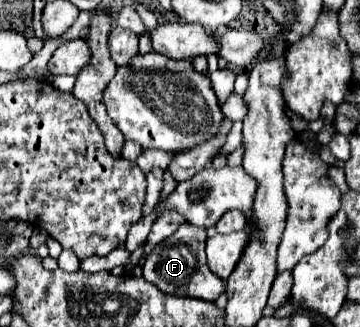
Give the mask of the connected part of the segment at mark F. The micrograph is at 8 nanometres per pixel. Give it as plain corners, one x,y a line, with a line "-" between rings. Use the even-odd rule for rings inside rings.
181,225
175,235
171,235
167,241
163,241
145,259
143,277
167,295
193,297
193,299
203,299
203,301
217,301
217,297
225,293
227,285
221,277
211,273
211,269
205,261
205,241
207,241
207,235
205,235
203,229
199,229
195,225

